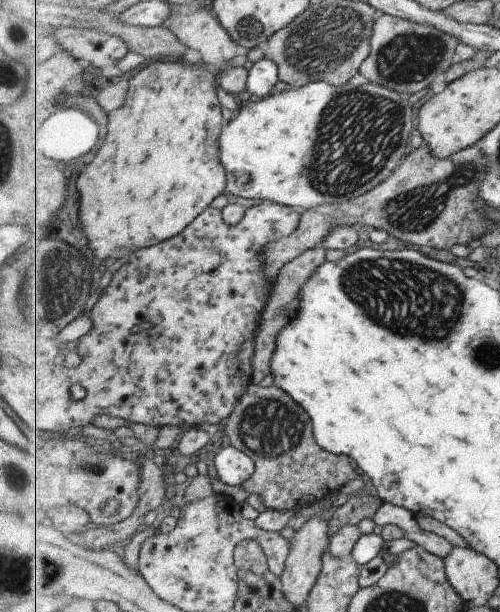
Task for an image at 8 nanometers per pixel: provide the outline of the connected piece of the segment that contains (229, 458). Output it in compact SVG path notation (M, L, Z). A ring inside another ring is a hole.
M224 443L214 455L218 477L231 486L242 487L255 474L255 462L236 446Z

